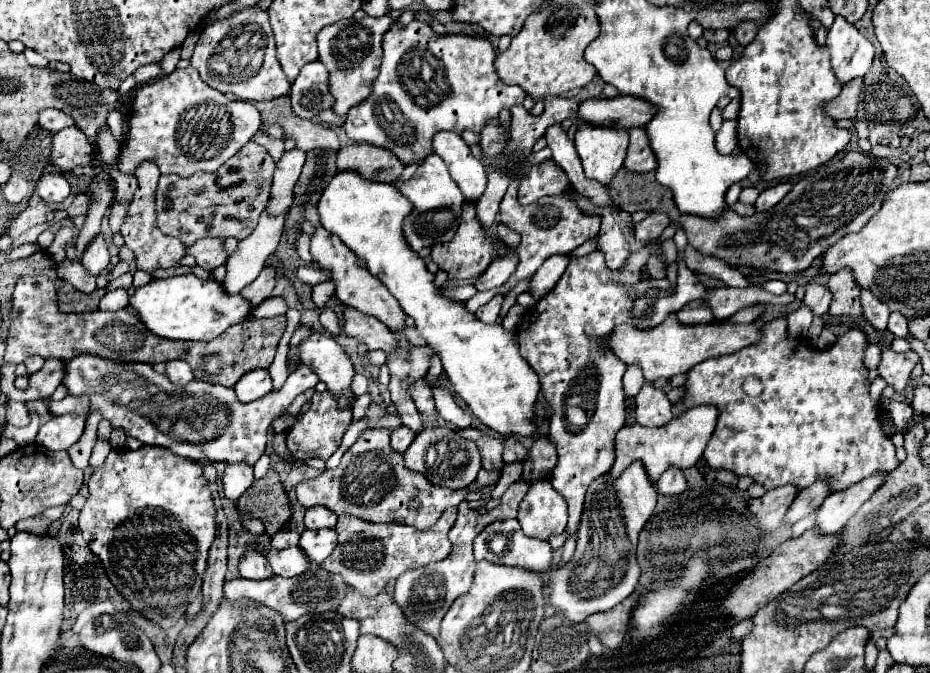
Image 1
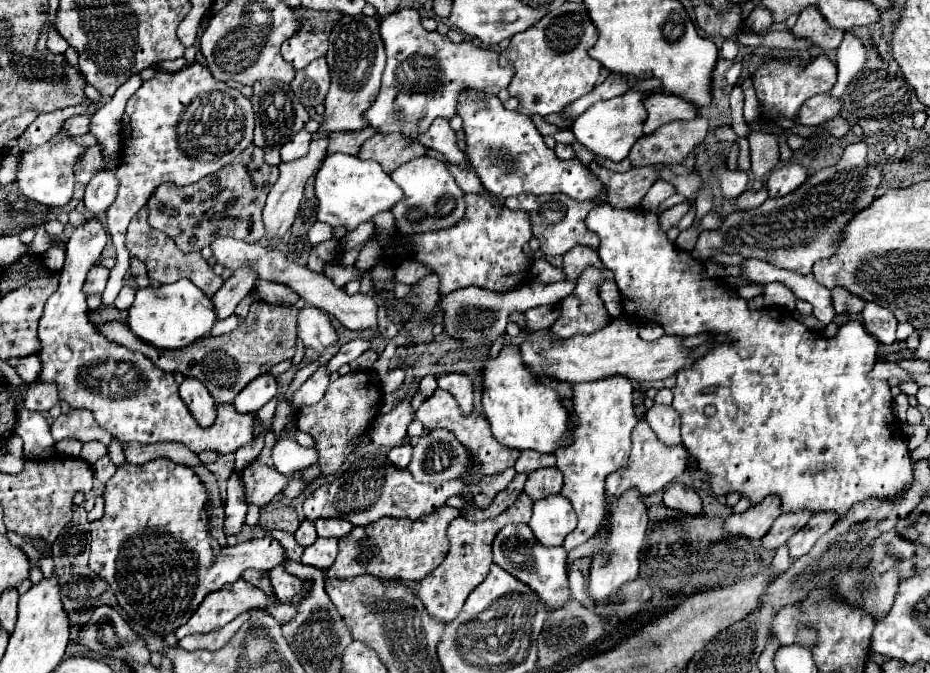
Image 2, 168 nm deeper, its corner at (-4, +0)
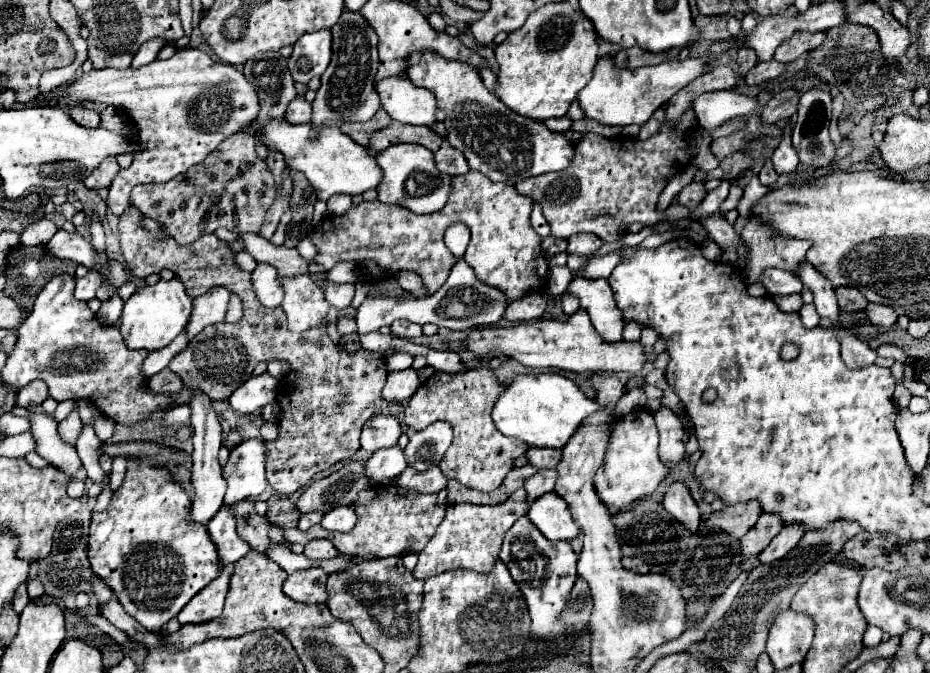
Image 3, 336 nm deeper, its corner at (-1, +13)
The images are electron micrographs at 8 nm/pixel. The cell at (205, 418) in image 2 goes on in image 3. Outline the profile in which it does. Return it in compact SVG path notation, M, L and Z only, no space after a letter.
M195 392L191 400L191 422L193 422L193 468L191 468L191 484L193 484L193 506L191 506L191 520L197 524L207 524L223 506L223 496L225 496L225 478L221 476L221 466L217 460L219 448L221 448L221 424L217 414L211 408L211 400L203 392Z

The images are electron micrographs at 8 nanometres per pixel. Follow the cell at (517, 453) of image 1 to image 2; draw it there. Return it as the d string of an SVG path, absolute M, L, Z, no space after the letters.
M524 449L520 451L520 457L514 465L514 469L518 473L530 473L534 469L542 469L542 467L552 467L556 463L556 459L548 453L538 453L538 451L530 451L530 449Z

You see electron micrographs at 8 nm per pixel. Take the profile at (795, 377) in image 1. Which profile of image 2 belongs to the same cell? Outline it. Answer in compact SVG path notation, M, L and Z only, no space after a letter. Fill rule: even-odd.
M488 97L484 103L460 101L458 115L464 119L468 161L490 193L506 199L520 193L544 195L558 191L574 201L592 203L586 225L600 237L600 261L606 269L614 271L628 317L636 319L636 315L644 315L648 321L660 323L664 333L672 335L688 337L702 331L716 331L730 337L728 345L718 345L692 367L684 369L684 373L678 373L676 387L672 389L672 407L682 419L682 443L698 461L700 471L712 475L710 485L714 495L738 491L754 505L772 493L780 497L782 511L836 511L844 517L858 501L868 497L890 499L908 489L908 483L912 483L912 461L892 413L890 387L886 381L868 377L876 363L878 341L860 321L848 321L828 339L806 329L784 309L764 307L750 311L746 301L724 281L708 279L702 263L668 241L666 233L656 225L656 213L614 207L608 203L608 191L588 167L578 159L558 159L554 151L544 145L542 135L528 115L508 111L498 97ZM706 405L716 407L714 417L704 415Z

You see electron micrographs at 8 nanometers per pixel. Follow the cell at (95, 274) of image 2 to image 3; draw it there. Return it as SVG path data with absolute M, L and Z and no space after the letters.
M89 270L89 274L85 278L77 278L77 286L75 286L75 298L89 302L95 298L97 292L97 284L101 284L101 280L97 280L97 272Z

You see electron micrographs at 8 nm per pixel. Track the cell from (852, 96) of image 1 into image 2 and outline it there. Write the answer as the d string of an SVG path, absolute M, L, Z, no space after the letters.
M830 93L816 95L800 107L800 115L796 121L800 125L822 125L822 123L838 117L842 111L842 105L844 105L844 101L834 99Z

